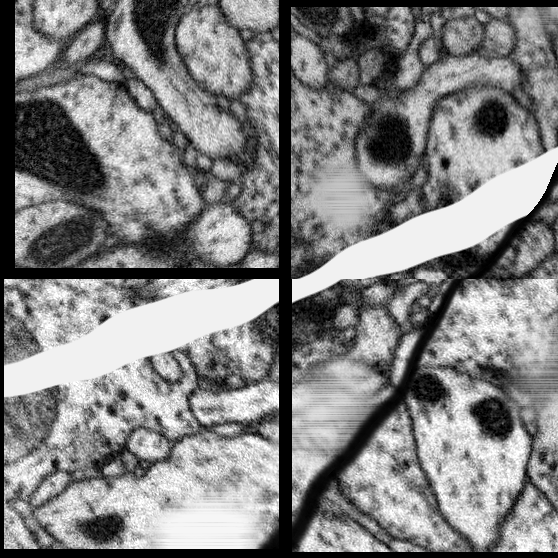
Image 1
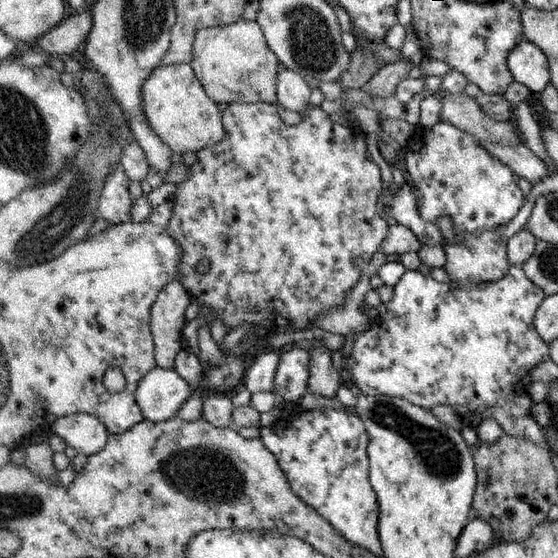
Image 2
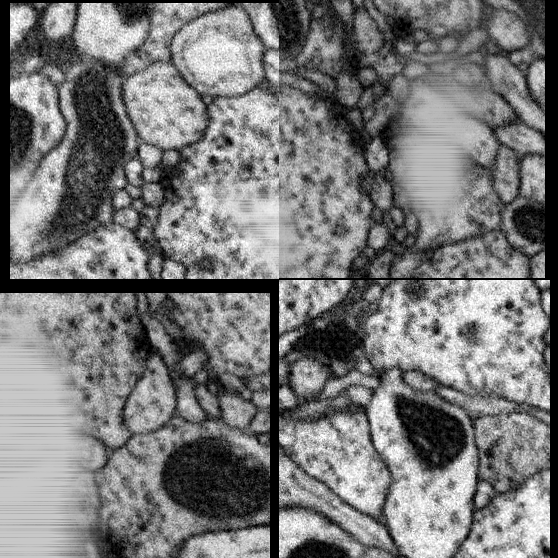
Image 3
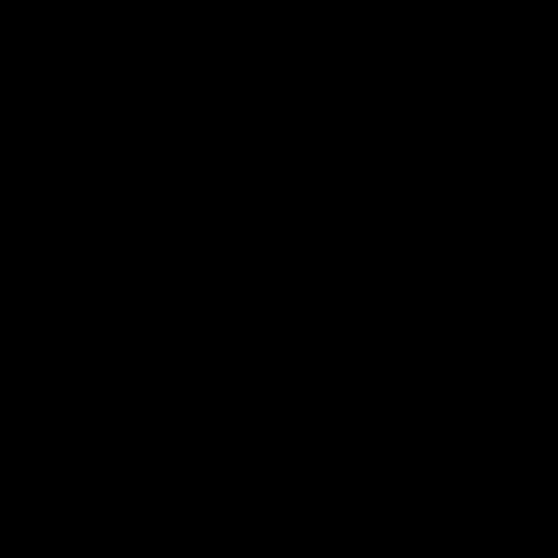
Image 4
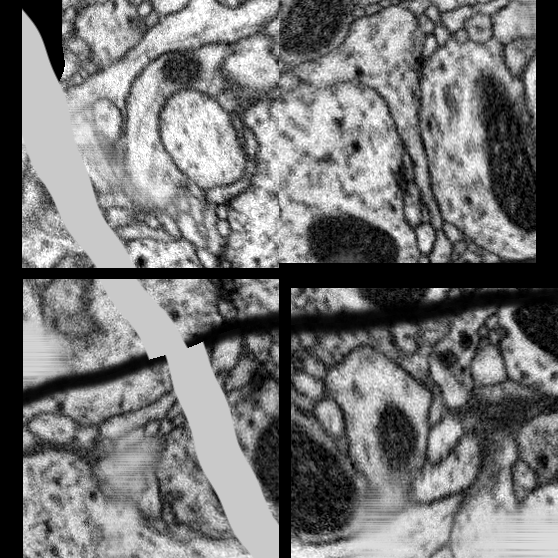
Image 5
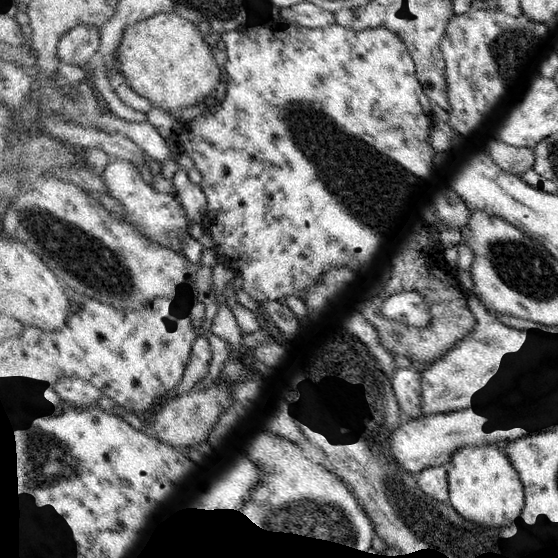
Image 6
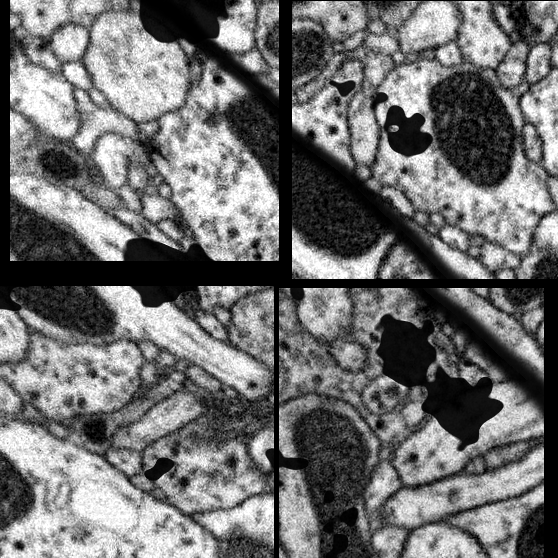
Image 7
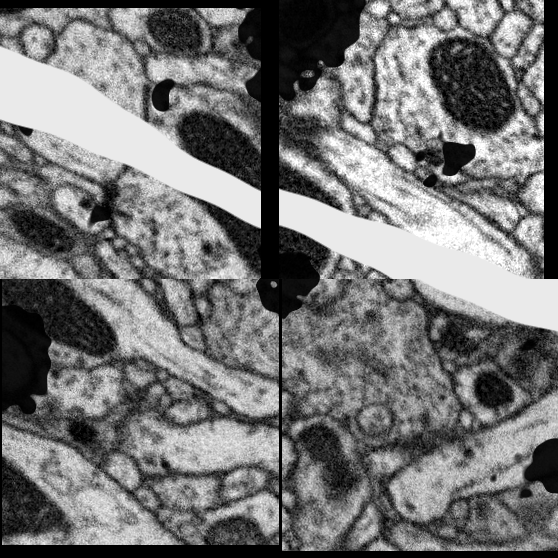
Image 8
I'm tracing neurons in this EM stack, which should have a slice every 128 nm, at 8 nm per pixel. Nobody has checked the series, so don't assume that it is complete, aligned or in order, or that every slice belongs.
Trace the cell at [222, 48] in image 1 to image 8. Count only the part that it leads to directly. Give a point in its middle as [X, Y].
[99, 73]

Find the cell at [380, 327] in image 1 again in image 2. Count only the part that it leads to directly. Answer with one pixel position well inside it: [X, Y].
[324, 380]

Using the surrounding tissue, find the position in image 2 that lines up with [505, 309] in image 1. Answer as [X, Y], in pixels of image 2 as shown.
[465, 338]

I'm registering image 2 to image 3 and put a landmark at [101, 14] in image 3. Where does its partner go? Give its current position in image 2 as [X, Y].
[121, 12]

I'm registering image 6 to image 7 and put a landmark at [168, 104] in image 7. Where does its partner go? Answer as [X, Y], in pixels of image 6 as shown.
[187, 92]

